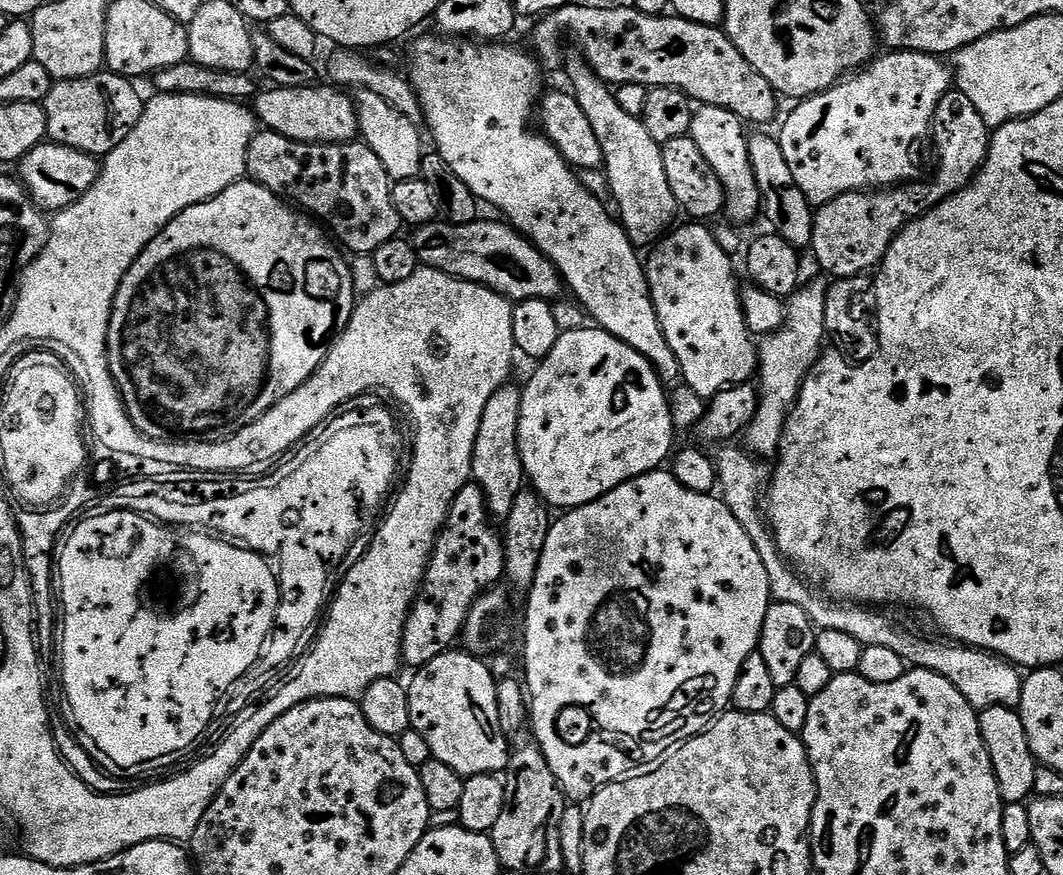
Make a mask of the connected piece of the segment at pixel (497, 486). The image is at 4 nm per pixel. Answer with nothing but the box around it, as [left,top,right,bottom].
[472,384,526,522]

